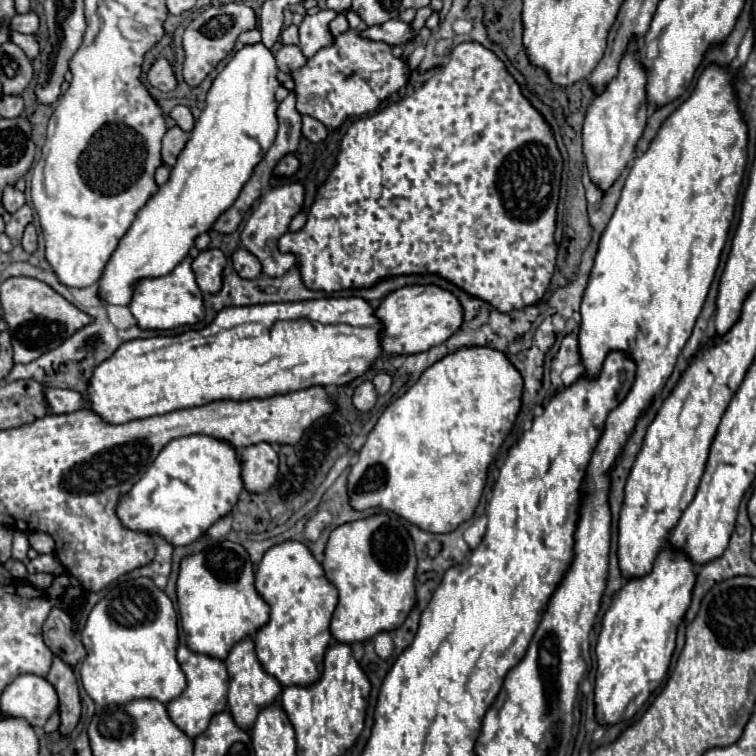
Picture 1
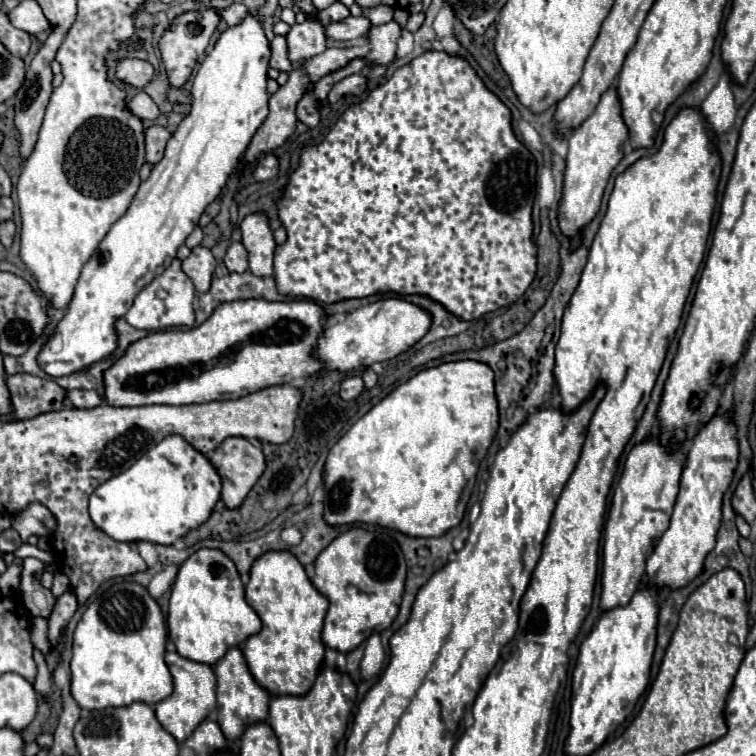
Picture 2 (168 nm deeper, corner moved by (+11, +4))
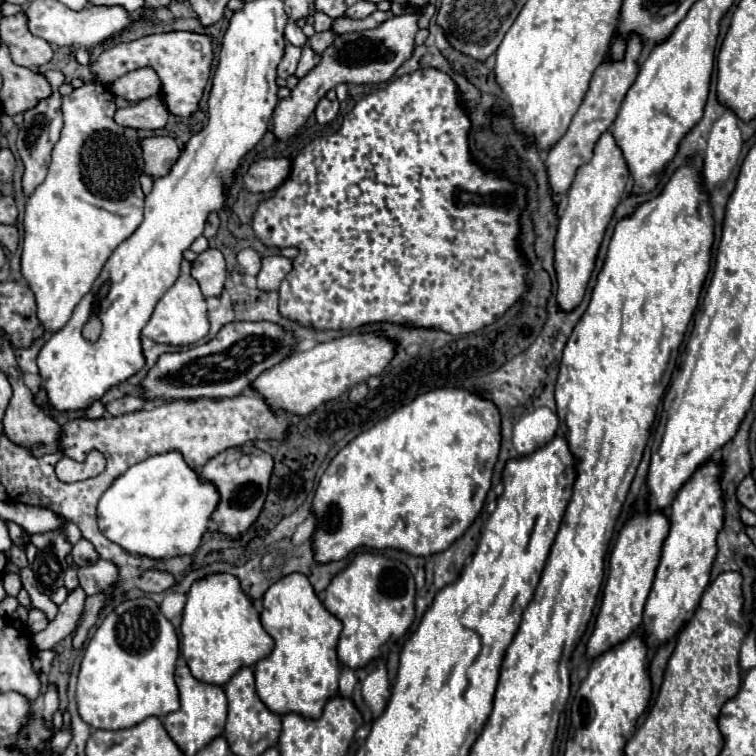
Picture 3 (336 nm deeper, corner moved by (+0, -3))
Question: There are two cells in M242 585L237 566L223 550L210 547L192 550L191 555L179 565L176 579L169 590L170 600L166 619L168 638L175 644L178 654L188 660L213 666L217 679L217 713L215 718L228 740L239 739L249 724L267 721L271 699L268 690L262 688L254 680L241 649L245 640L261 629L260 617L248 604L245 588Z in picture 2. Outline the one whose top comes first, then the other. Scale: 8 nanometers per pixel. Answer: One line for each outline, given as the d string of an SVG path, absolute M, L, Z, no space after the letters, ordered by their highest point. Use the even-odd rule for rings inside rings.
M203 547L184 560L169 590L169 639L183 658L213 666L224 653L261 629L261 620L245 597L237 566L223 550Z
M241 646L228 649L224 656L213 665L213 670L217 679L217 713L215 718L228 740L239 739L249 724L267 721L271 694L254 680L246 659L244 659Z

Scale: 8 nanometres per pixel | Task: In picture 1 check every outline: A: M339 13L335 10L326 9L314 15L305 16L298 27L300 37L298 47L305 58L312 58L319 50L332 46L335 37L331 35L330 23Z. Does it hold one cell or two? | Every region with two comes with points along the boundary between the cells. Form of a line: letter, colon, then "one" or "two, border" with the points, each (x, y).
A: one

